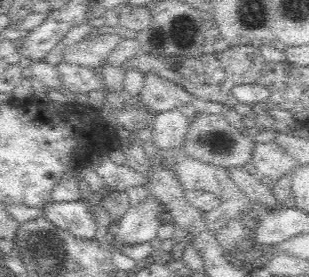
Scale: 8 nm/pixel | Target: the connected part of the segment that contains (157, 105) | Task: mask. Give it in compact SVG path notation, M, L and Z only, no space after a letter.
M153 73L144 74L143 87L139 95L141 102L147 105L151 112L157 114L193 101L183 87Z

